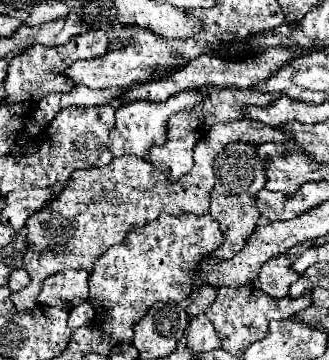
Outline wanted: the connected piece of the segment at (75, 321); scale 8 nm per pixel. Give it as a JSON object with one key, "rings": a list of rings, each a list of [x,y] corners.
{"rings":[[[82,302],[78,304],[74,310],[70,310],[70,318],[68,318],[68,326],[72,330],[80,328],[80,326],[88,326],[92,322],[92,316],[94,316],[94,308],[88,304],[88,302]]]}

